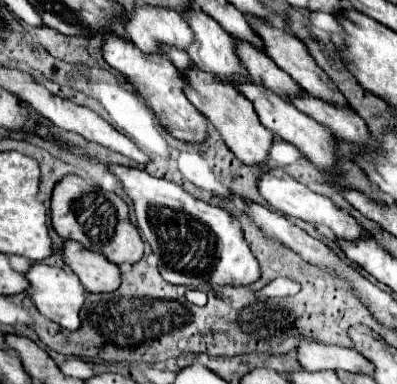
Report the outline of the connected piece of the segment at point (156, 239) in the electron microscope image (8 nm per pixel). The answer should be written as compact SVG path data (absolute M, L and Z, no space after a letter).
M110 166L110 172L120 180L122 190L128 194L128 198L134 204L136 212L136 226L142 234L142 238L150 244L152 252L160 256L158 270L162 278L170 284L182 284L188 288L198 288L198 290L210 290L218 286L250 286L260 280L260 266L254 254L250 252L250 246L244 240L242 226L240 222L224 208L208 204L200 198L194 198L188 194L182 186L150 176L144 170L138 168L128 168L128 166Z

